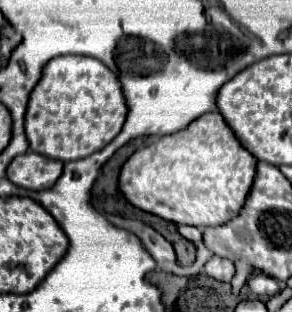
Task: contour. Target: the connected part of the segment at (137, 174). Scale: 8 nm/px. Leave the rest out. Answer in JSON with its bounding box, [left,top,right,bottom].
[118,112,256,228]

